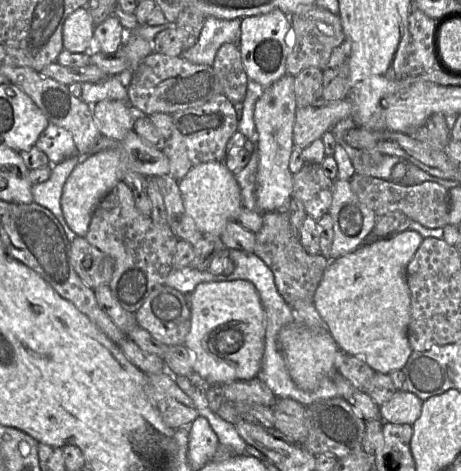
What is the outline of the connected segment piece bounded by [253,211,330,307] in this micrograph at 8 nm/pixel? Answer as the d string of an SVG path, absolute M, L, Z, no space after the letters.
M288 211L262 213L263 225L256 232L254 254L261 258L272 270L276 287L292 307L297 301L313 302L315 292L330 260L322 254L311 255L304 249L299 235L290 223Z

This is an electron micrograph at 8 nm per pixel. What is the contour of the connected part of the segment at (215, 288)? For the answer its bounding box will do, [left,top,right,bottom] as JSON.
[184,279,267,384]

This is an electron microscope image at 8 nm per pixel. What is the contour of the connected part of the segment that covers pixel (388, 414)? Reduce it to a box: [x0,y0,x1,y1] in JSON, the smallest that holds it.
[380,389,423,424]

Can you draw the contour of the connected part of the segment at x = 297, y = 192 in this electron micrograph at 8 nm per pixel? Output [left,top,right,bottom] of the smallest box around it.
[292,164,334,221]

